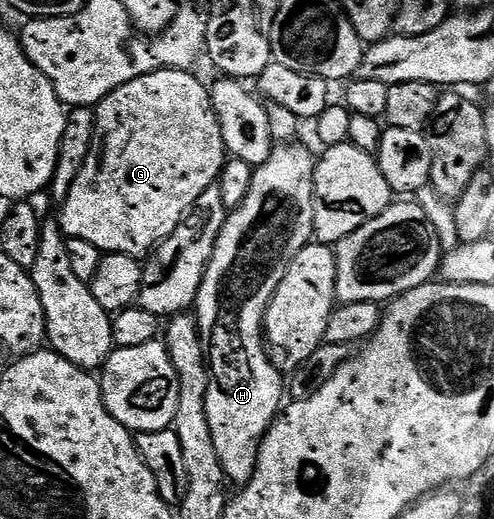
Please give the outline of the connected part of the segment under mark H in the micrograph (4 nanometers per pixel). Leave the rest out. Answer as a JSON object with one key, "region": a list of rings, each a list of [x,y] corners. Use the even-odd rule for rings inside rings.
{"region":[[[275,146],[272,147],[267,161],[258,165],[252,171],[251,185],[245,194],[243,201],[230,209],[227,219],[219,230],[219,236],[215,239],[215,248],[212,250],[211,257],[207,262],[207,269],[203,274],[203,281],[199,287],[199,293],[193,305],[193,315],[199,325],[199,337],[203,343],[203,351],[205,353],[205,363],[207,365],[207,393],[204,396],[205,414],[209,422],[209,430],[213,436],[213,450],[217,450],[217,458],[223,467],[224,477],[228,481],[231,480],[235,486],[242,486],[250,480],[252,473],[255,471],[255,457],[259,447],[259,441],[263,439],[267,429],[270,428],[275,417],[281,411],[281,405],[285,400],[285,380],[279,371],[271,365],[271,360],[267,357],[265,349],[265,337],[263,334],[263,315],[267,313],[267,303],[273,298],[273,294],[277,290],[277,286],[281,282],[281,278],[285,278],[285,269],[289,266],[289,262],[306,244],[312,243],[315,227],[313,226],[313,214],[315,207],[311,199],[313,194],[313,178],[315,177],[316,157],[311,157],[311,152],[307,148],[291,148],[295,146]]]}

